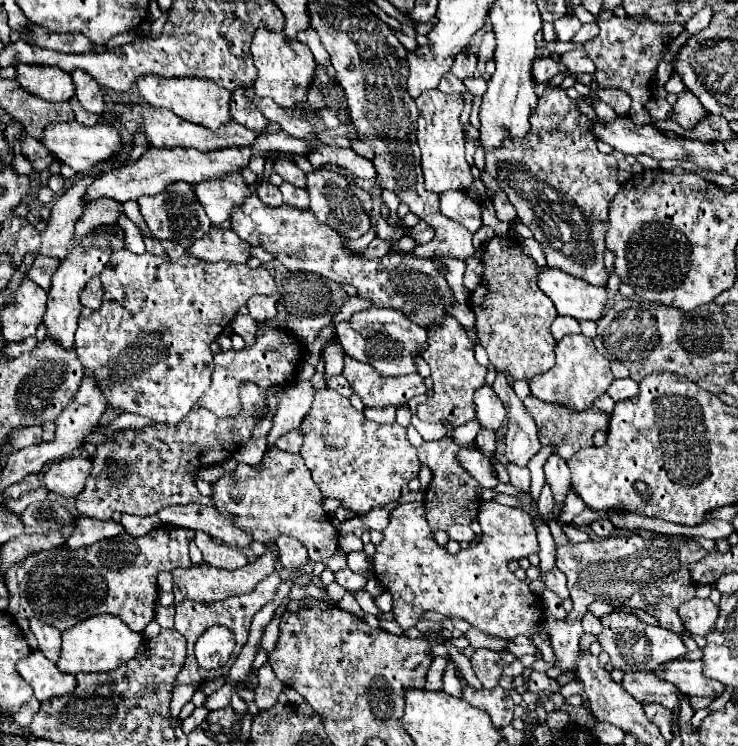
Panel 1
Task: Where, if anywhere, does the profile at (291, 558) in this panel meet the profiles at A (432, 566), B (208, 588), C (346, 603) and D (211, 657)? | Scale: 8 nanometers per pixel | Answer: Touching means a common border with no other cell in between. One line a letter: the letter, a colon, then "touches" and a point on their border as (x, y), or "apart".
A: apart
B: touches (277, 548)
C: apart
D: apart

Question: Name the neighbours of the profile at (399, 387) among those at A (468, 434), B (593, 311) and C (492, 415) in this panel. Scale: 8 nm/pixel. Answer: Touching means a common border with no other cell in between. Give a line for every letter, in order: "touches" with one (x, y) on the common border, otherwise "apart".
A: apart
B: apart
C: apart

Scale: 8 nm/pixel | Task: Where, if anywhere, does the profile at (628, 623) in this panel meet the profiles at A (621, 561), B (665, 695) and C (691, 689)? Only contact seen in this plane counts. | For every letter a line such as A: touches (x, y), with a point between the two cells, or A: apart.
A: touches (670, 631)
B: touches (638, 671)
C: touches (665, 662)

